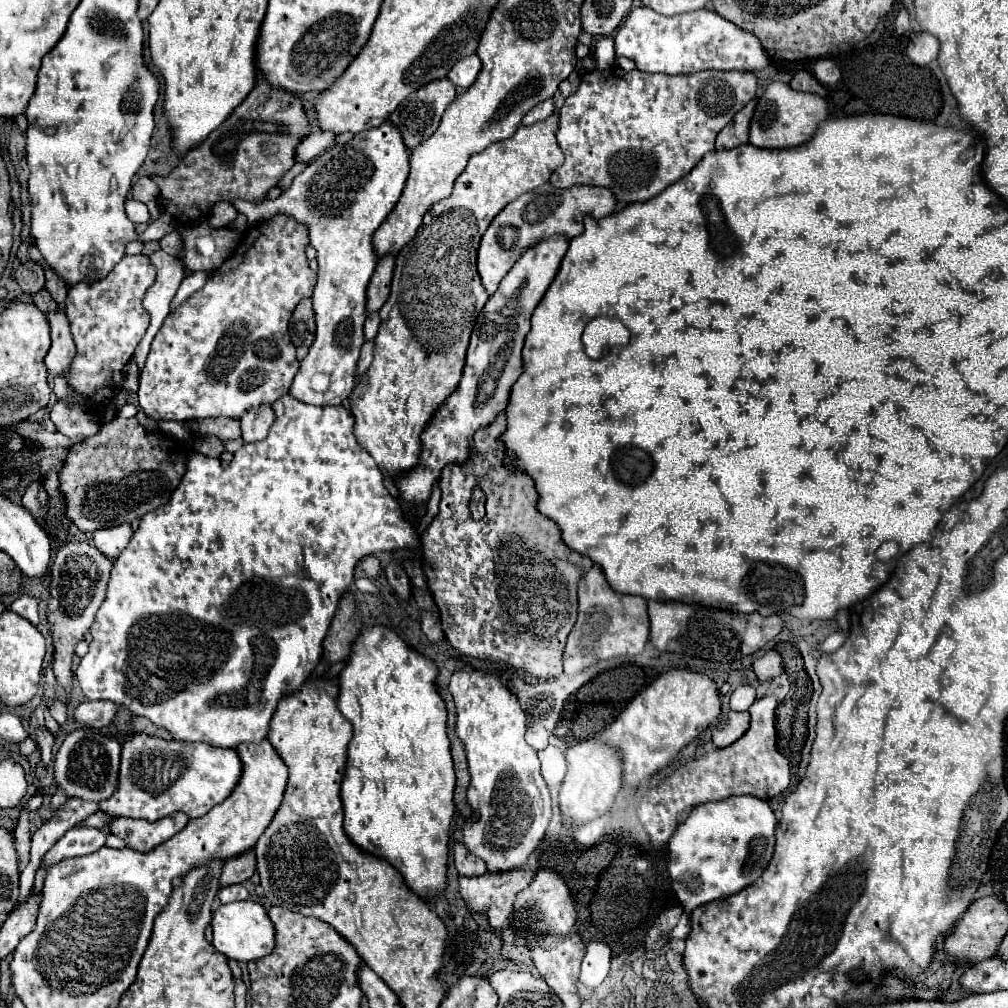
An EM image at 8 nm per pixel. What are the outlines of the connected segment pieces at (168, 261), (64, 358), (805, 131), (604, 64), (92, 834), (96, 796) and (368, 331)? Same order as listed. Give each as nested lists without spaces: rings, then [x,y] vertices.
[[[162,249],[152,251],[148,255],[148,259],[156,269],[156,281],[146,291],[146,297],[142,299],[146,313],[150,313],[150,327],[148,327],[146,335],[142,337],[142,341],[138,343],[136,353],[134,353],[134,361],[138,363],[140,369],[146,361],[146,355],[150,351],[150,343],[152,343],[154,335],[158,333],[158,329],[162,327],[162,323],[170,311],[170,301],[176,295],[176,289],[184,277],[182,263],[176,257],[168,255],[166,251],[162,251]]]
[[[56,309],[54,313],[48,313],[50,321],[50,333],[52,333],[52,347],[44,357],[44,363],[48,367],[48,373],[52,377],[66,377],[70,363],[76,355],[74,341],[70,337],[70,327],[64,317],[64,311]]]
[[[774,81],[768,85],[766,93],[760,97],[752,123],[750,123],[750,143],[766,149],[784,149],[796,147],[812,139],[818,125],[830,115],[828,103],[824,97],[814,93],[798,93],[788,83]]]
[[[600,37],[596,41],[596,51],[594,51],[594,61],[596,61],[596,69],[608,69],[614,65],[614,39],[612,37]]]
[[[72,827],[46,855],[42,861],[42,867],[54,865],[62,861],[64,857],[76,857],[76,855],[88,855],[98,851],[106,845],[108,833],[96,827]]]
[[[76,729],[66,735],[56,753],[54,783],[46,787],[46,791],[50,795],[62,791],[68,797],[100,803],[116,793],[118,773],[120,773],[120,743],[106,735],[92,735],[90,729]]]
[[[372,311],[372,313],[368,315],[368,319],[366,319],[366,325],[364,325],[364,335],[366,335],[366,341],[368,341],[368,339],[372,339],[372,337],[376,335],[378,325],[380,325],[380,315],[378,315],[378,311]]]

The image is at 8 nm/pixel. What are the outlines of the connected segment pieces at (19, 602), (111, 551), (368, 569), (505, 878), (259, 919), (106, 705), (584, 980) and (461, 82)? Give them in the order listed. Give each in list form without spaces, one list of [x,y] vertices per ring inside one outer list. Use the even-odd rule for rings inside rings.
[[[20,595],[12,605],[10,605],[10,611],[18,613],[20,617],[28,619],[30,623],[38,623],[38,605],[36,605],[36,599],[34,597],[28,597],[28,595]]]
[[[118,525],[114,529],[100,529],[92,533],[92,541],[94,547],[106,555],[110,561],[114,561],[118,557],[118,553],[122,553],[122,549],[128,545],[132,537],[132,529],[130,525]]]
[[[374,555],[364,557],[364,559],[360,561],[360,567],[362,567],[362,571],[364,571],[368,577],[378,577],[378,573],[380,573],[380,561],[378,561]]]
[[[514,869],[502,875],[460,877],[460,895],[474,911],[486,911],[492,927],[510,927],[514,897],[534,879],[534,873],[526,869]]]
[[[240,901],[230,905],[220,905],[212,915],[212,929],[214,939],[212,945],[216,951],[224,953],[228,959],[250,963],[254,959],[262,959],[264,955],[270,955],[276,947],[276,929],[272,919],[268,917],[268,911],[256,903],[256,901]]]
[[[82,701],[76,709],[74,709],[74,719],[80,727],[106,727],[114,715],[116,715],[118,707],[112,701]]]
[[[590,943],[586,957],[582,961],[582,969],[580,969],[580,977],[578,983],[584,985],[588,991],[594,991],[598,985],[602,985],[602,981],[606,979],[608,971],[610,971],[610,947],[604,943]]]
[[[470,55],[470,57],[464,57],[462,61],[458,61],[458,63],[454,65],[454,69],[450,69],[448,79],[450,79],[454,85],[458,85],[458,87],[466,87],[466,89],[468,89],[468,87],[476,81],[480,69],[482,69],[480,57],[478,57],[478,55]]]

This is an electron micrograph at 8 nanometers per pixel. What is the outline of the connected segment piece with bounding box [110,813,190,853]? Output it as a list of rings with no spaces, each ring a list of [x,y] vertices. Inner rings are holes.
[[[174,813],[170,817],[158,821],[132,819],[132,817],[114,817],[110,823],[110,833],[122,837],[126,845],[134,851],[150,851],[156,845],[168,841],[176,833],[180,833],[190,819],[186,813]]]

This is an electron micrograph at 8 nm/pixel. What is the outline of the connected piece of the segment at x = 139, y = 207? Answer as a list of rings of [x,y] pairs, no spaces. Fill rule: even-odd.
[[[134,199],[126,201],[126,215],[130,217],[132,223],[146,223],[148,217],[150,217],[146,205],[144,205],[144,203],[138,203],[138,201],[134,201]]]

